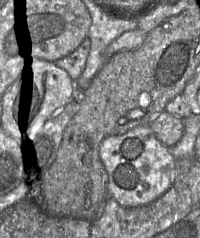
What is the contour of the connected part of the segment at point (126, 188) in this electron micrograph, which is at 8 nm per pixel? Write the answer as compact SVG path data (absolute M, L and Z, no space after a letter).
M149 125L106 137L100 144L100 157L108 174L109 198L124 207L148 205L160 198L175 182L176 159Z

